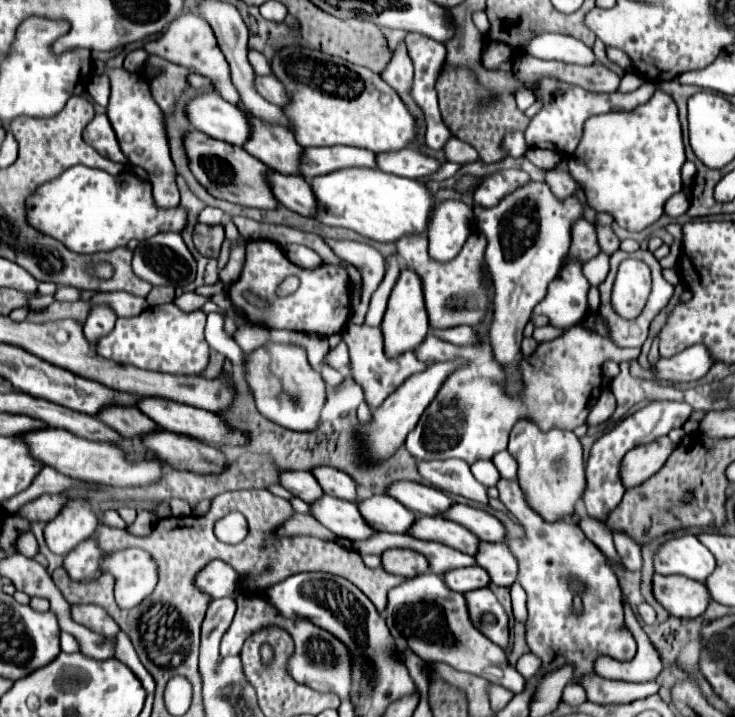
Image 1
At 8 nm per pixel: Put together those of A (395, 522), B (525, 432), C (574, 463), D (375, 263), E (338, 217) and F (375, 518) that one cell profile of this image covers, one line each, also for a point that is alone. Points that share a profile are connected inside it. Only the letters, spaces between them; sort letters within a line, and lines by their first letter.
A F
B C
D
E

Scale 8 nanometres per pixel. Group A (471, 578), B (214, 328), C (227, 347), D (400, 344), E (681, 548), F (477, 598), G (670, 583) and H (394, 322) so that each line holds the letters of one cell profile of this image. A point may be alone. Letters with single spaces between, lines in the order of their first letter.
A
B C
D H
E
F
G

